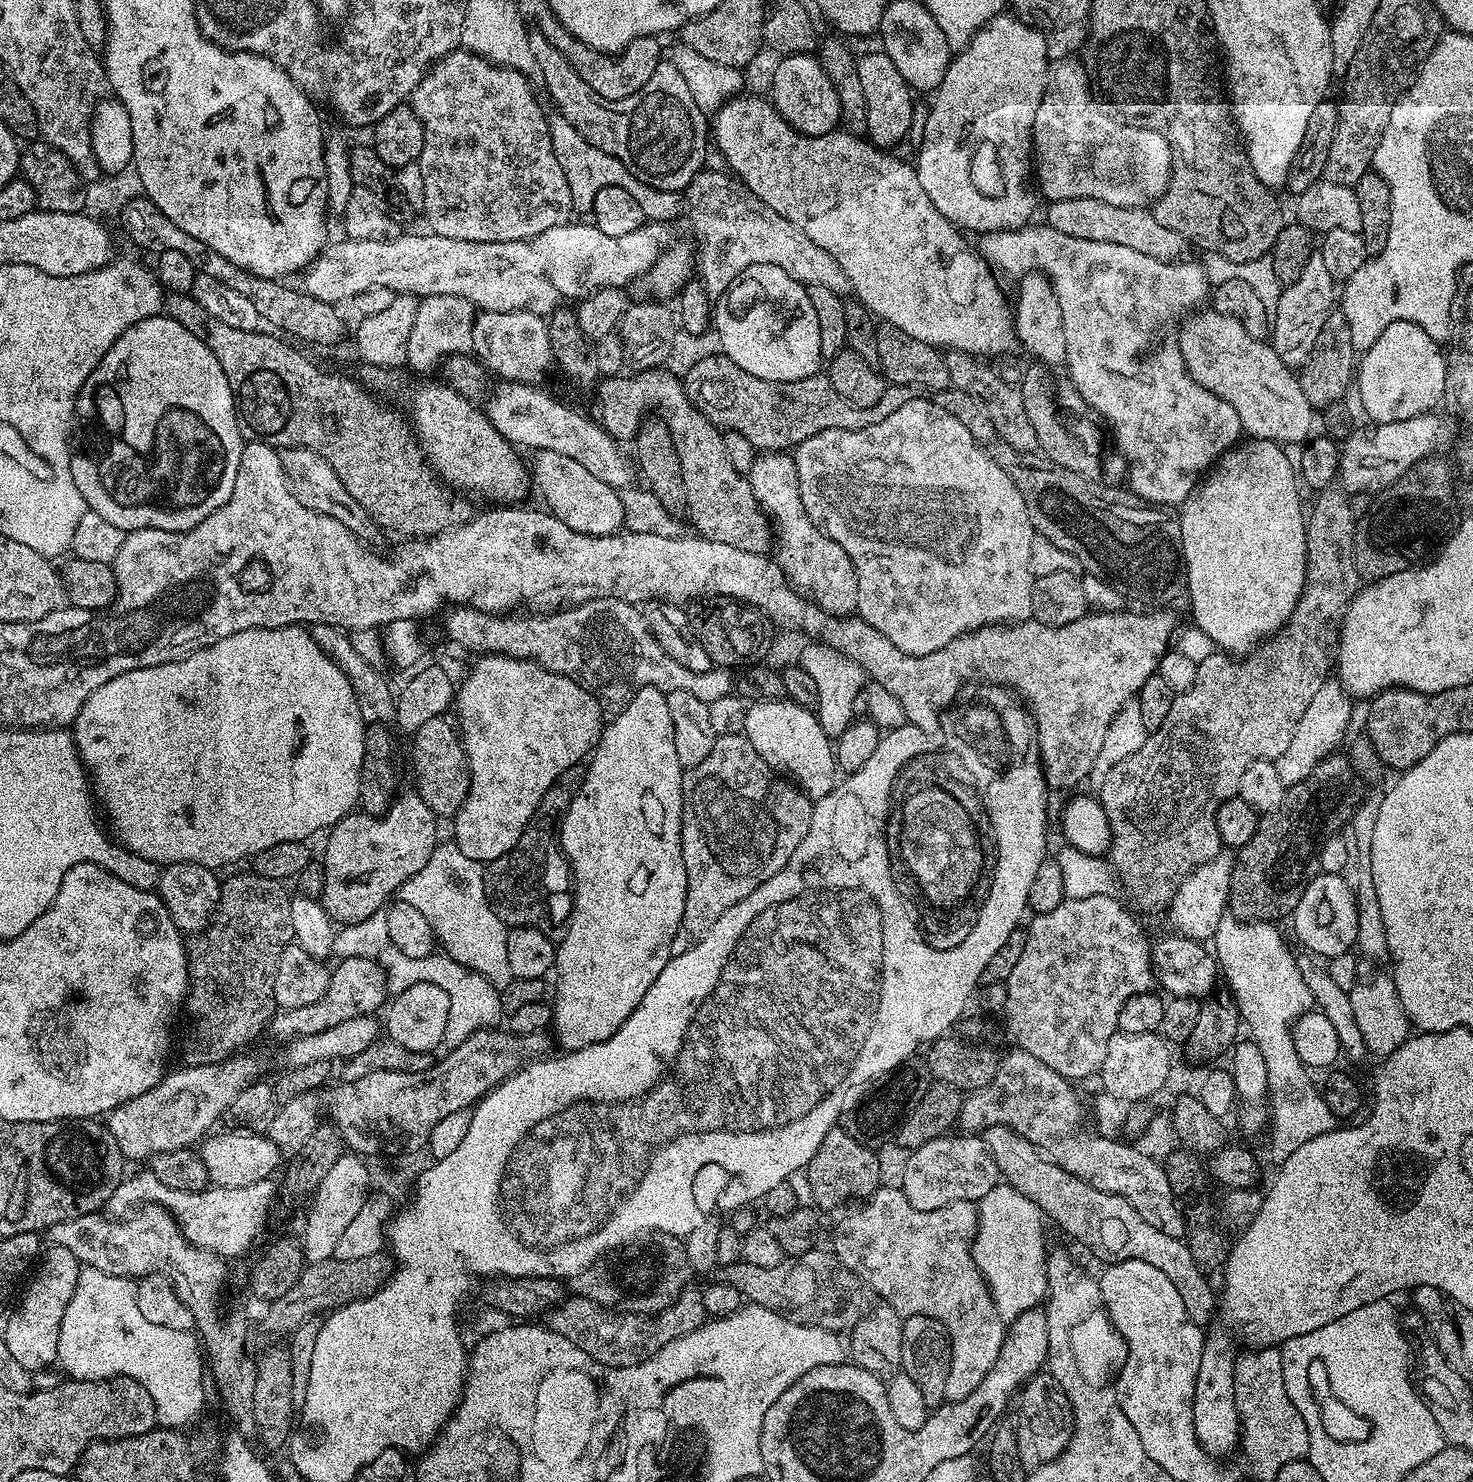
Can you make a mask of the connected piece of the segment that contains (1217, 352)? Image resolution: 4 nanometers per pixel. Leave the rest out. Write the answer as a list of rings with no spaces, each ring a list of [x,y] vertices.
[[[1208,310],[1201,320],[1185,319],[1180,326],[1180,349],[1188,374],[1206,390],[1221,396],[1223,400],[1230,402],[1230,406],[1234,406],[1241,429],[1249,437],[1273,440],[1274,443],[1285,446],[1307,441],[1313,435],[1314,409],[1310,402],[1306,402],[1306,394],[1302,394],[1299,375],[1288,368],[1286,362],[1282,362],[1282,358],[1278,358],[1271,343],[1255,340],[1250,334],[1246,334],[1246,330],[1242,330],[1240,323],[1234,318],[1215,310]]]

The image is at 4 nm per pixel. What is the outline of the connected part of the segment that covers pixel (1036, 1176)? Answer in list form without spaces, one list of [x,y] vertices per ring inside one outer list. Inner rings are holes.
[[[986,1128],[982,1133],[982,1139],[998,1166],[1003,1183],[1018,1190],[1018,1194],[1026,1194],[1026,1198],[1030,1198],[1030,1202],[1038,1205],[1045,1217],[1051,1223],[1053,1220],[1066,1235],[1073,1236],[1082,1247],[1089,1248],[1098,1259],[1104,1260],[1103,1262],[1108,1264],[1116,1264],[1120,1260],[1150,1262],[1150,1266],[1162,1270],[1162,1274],[1166,1274],[1166,1278],[1170,1278],[1170,1282],[1174,1282],[1174,1287],[1178,1289],[1178,1295],[1186,1305],[1186,1314],[1190,1314],[1194,1323],[1208,1326],[1212,1316],[1214,1320],[1214,1313],[1218,1308],[1217,1293],[1212,1293],[1212,1284],[1208,1281],[1211,1279],[1201,1272],[1200,1267],[1194,1262],[1187,1244],[1181,1237],[1167,1236],[1162,1234],[1162,1230],[1154,1230],[1154,1226],[1150,1226],[1150,1222],[1146,1222],[1146,1218],[1142,1218],[1142,1214],[1138,1214],[1134,1210],[1134,1206],[1130,1206],[1130,1202],[1126,1202],[1126,1198],[1094,1190],[1094,1186],[1090,1186],[1086,1182],[1082,1182],[1082,1178],[1062,1170],[1053,1160],[1048,1159],[1039,1148],[1026,1142],[1026,1138],[1022,1138],[1014,1130]]]

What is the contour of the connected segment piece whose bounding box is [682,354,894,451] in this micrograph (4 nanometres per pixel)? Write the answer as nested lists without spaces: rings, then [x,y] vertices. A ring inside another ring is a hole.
[[[715,355],[702,357],[697,364],[689,366],[688,373],[683,373],[682,383],[686,394],[692,405],[710,423],[721,430],[733,428],[746,443],[760,448],[756,450],[792,450],[803,440],[822,430],[862,430],[868,424],[882,422],[882,418],[891,414],[894,407],[894,400],[891,400],[891,395],[888,394],[878,402],[874,402],[874,406],[869,408],[854,406],[850,402],[846,402],[846,398],[842,398],[842,394],[838,394],[838,390],[834,390],[834,386],[824,374],[817,374],[794,382],[766,382],[766,378],[754,378],[754,374],[746,374],[746,370],[734,366],[734,362],[730,362],[728,356]]]

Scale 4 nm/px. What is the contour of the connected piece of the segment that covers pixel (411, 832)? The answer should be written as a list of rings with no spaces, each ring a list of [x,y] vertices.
[[[409,790],[401,791],[382,816],[369,816],[363,810],[356,810],[332,825],[327,833],[328,841],[324,844],[322,857],[324,892],[318,897],[328,911],[329,918],[343,926],[362,922],[362,918],[370,918],[370,914],[381,911],[393,899],[391,896],[394,896],[400,885],[414,878],[414,874],[418,874],[418,870],[430,862],[430,854],[434,854],[438,843],[436,824],[437,816],[432,813],[430,806],[426,806],[426,802],[422,802],[419,792]]]

